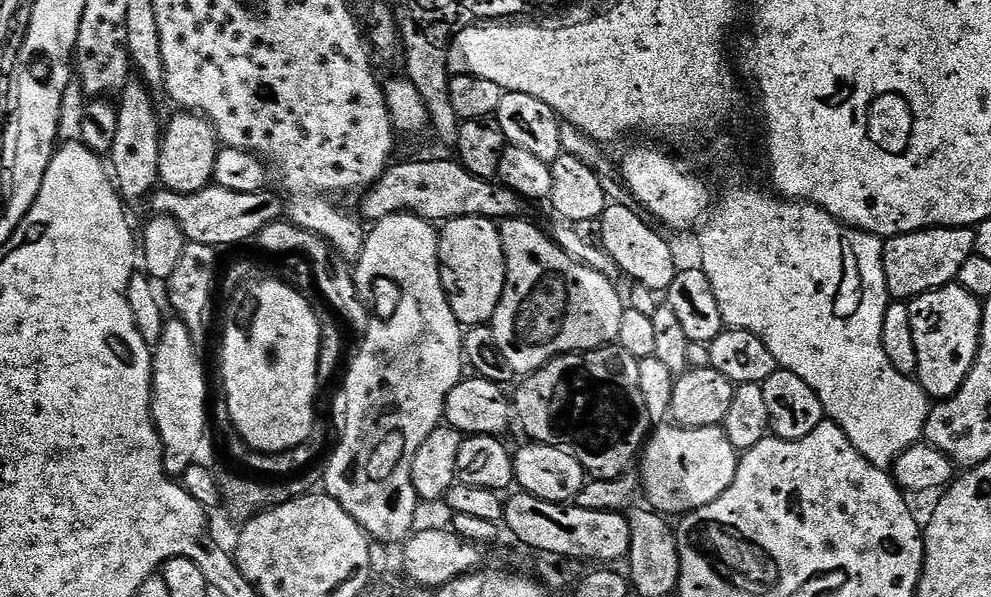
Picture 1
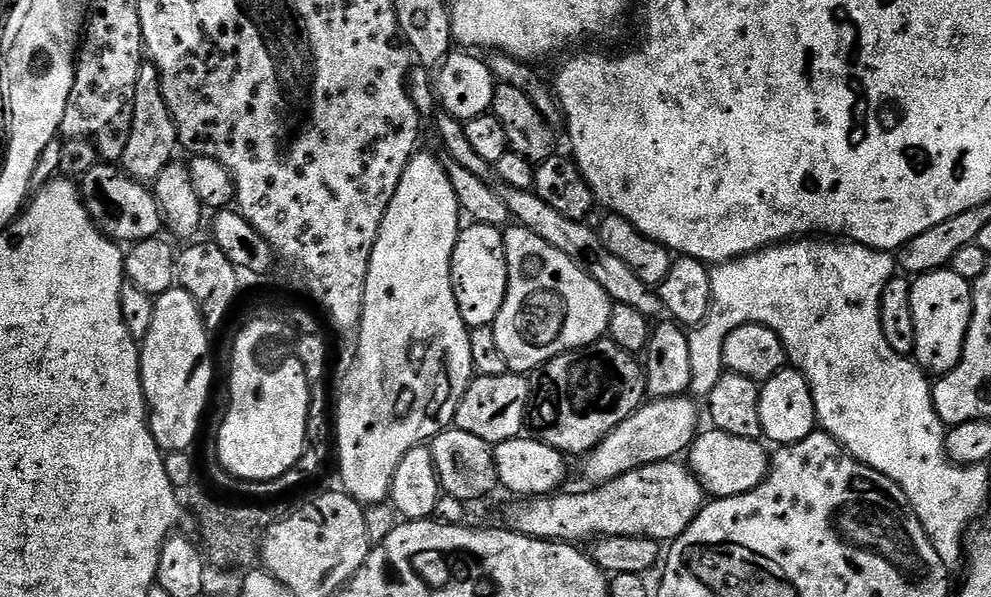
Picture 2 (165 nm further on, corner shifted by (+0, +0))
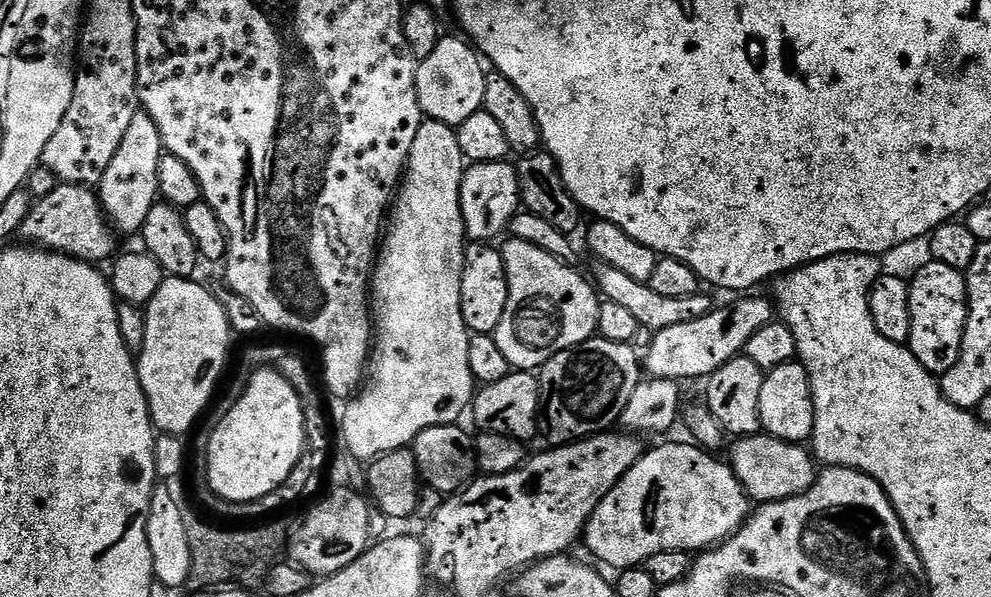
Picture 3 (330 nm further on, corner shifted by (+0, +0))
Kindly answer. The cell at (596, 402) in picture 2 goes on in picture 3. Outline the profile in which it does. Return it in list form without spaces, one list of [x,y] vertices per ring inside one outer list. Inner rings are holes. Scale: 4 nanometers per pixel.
[[[603,338],[587,340],[570,350],[562,350],[554,354],[544,367],[539,369],[540,399],[542,401],[542,428],[548,431],[551,443],[563,446],[597,434],[603,434],[613,426],[619,425],[622,410],[626,410],[626,402],[634,398],[634,390],[642,379],[642,360],[636,357],[632,344],[619,344]]]

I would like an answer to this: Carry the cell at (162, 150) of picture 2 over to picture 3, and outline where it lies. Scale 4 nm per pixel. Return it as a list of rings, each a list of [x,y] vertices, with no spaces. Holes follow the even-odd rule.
[[[137,110],[134,114],[134,122],[130,122],[130,130],[126,130],[126,138],[122,138],[122,146],[118,146],[118,154],[106,166],[106,174],[98,185],[100,205],[104,208],[104,214],[109,224],[117,233],[136,232],[143,229],[146,222],[146,214],[158,203],[160,191],[158,190],[158,162],[165,155],[164,143],[158,134],[158,126],[154,126],[154,118],[150,118],[143,110]]]

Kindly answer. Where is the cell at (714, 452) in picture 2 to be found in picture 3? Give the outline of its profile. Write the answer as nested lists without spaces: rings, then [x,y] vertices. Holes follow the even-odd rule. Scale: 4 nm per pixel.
[[[767,434],[746,436],[735,441],[730,463],[736,477],[744,483],[749,497],[756,502],[785,500],[802,494],[816,481],[818,464],[813,453],[799,444],[787,444]]]

